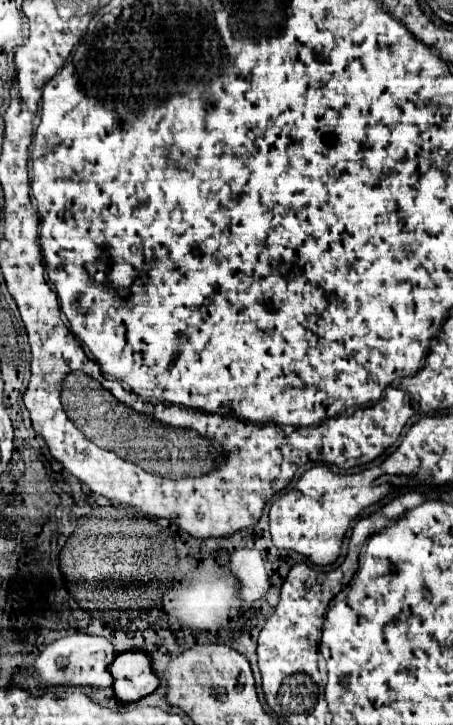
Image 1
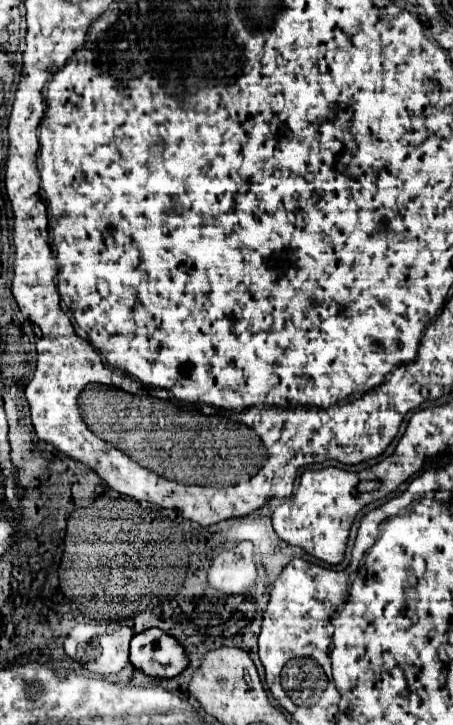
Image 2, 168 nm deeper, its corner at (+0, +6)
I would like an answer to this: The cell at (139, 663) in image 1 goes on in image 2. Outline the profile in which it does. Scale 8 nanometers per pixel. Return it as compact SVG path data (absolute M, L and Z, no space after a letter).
M150 628L132 638L130 662L148 676L174 678L186 670L188 656L176 638L160 628Z

